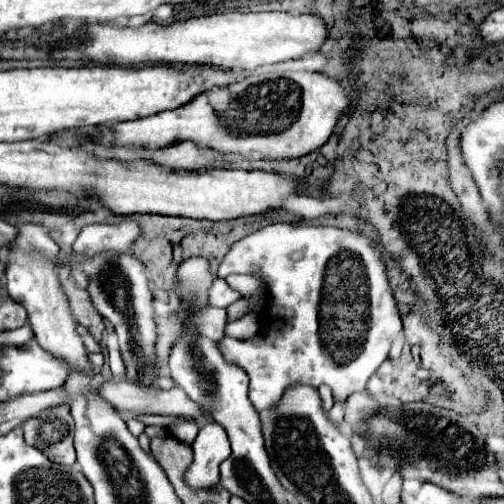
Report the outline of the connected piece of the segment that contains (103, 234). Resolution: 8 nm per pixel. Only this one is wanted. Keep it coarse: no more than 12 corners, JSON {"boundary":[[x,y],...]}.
{"boundary":[[131,219],[85,225],[73,251],[127,251],[141,235]]}

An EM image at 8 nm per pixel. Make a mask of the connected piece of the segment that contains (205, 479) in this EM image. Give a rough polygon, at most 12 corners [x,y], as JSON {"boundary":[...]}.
{"boundary":[[205,423],[185,473],[195,489],[219,485],[219,463],[231,455],[225,429]]}

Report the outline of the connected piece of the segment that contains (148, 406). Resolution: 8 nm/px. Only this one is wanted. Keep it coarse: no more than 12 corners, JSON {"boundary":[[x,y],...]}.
{"boundary":[[135,383],[97,385],[115,411],[201,419],[185,391]]}

